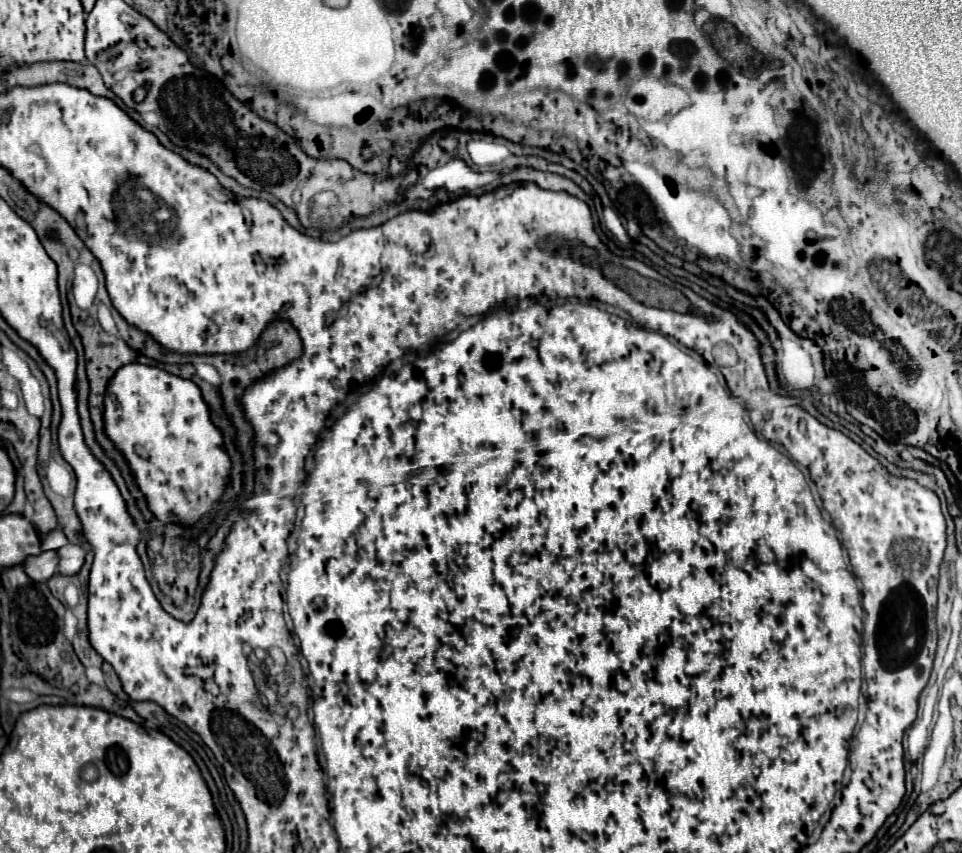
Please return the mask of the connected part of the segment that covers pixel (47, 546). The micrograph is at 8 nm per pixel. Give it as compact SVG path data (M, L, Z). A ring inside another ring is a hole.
M60 528L48 532L44 538L42 538L42 550L58 550L60 546L64 546L68 540L64 536L64 532Z

